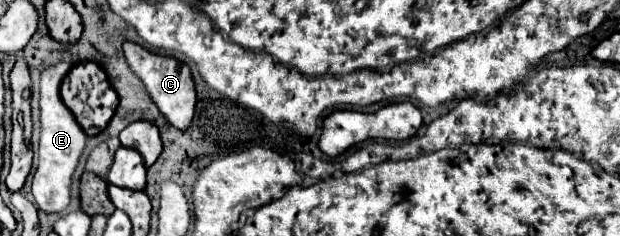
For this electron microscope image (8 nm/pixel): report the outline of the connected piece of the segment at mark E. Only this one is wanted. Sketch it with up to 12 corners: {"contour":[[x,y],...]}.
{"contour":[[71,61],[41,71],[41,141],[33,197],[41,211],[69,205],[87,135],[63,105]]}

